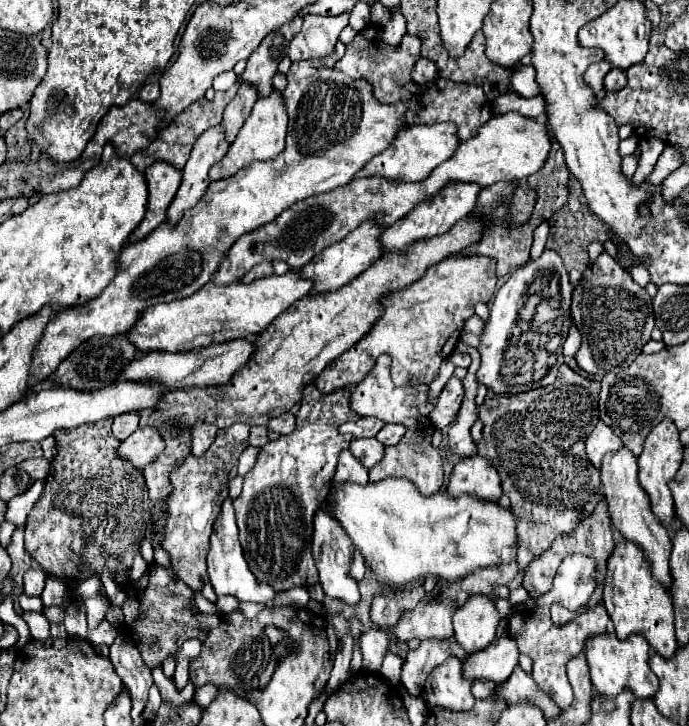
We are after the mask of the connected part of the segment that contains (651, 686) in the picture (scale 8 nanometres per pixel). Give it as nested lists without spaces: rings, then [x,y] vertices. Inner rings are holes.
[[[612,633],[594,635],[590,641],[586,641],[586,657],[590,665],[592,685],[600,695],[614,697],[626,689],[632,691],[636,699],[652,699],[656,695],[658,677],[654,671],[650,671],[650,645],[642,635],[630,635],[626,641],[618,639]]]

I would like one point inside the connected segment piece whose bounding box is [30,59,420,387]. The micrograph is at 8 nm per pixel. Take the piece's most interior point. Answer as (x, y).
(336, 125)

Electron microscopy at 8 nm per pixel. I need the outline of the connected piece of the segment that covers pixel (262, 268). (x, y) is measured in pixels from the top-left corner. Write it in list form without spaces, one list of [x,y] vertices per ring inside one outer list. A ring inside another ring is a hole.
[[[260,263],[260,265],[256,265],[254,269],[250,269],[246,275],[244,275],[244,283],[252,283],[252,281],[256,281],[256,279],[262,279],[262,277],[270,277],[270,275],[274,275],[274,267],[272,267],[272,263]]]

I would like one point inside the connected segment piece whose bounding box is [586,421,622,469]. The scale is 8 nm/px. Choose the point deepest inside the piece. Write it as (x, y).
(601, 441)

